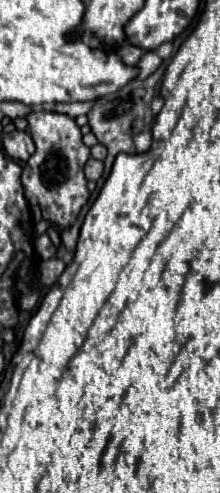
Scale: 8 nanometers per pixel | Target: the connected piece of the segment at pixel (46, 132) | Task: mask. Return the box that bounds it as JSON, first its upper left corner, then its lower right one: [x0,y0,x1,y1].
[22,110,90,228]

